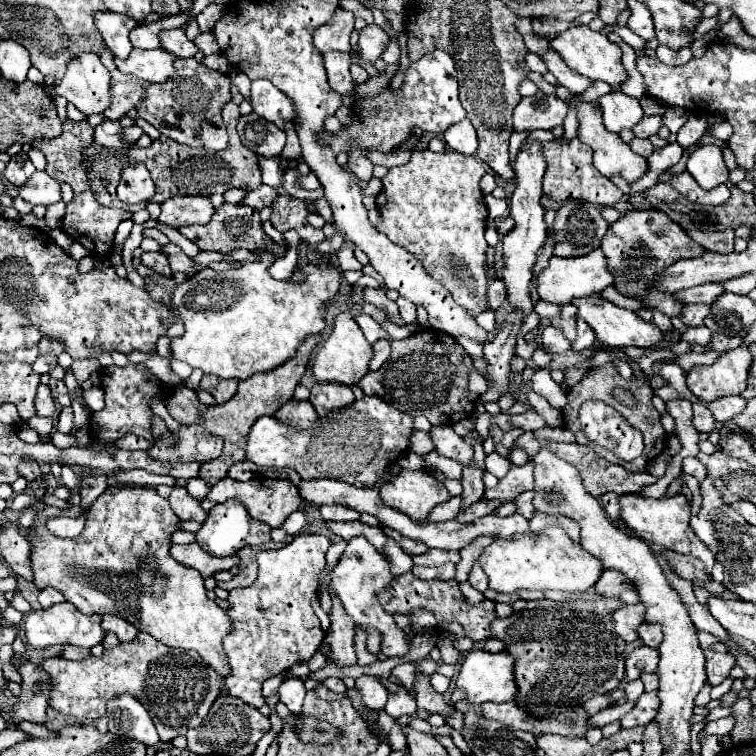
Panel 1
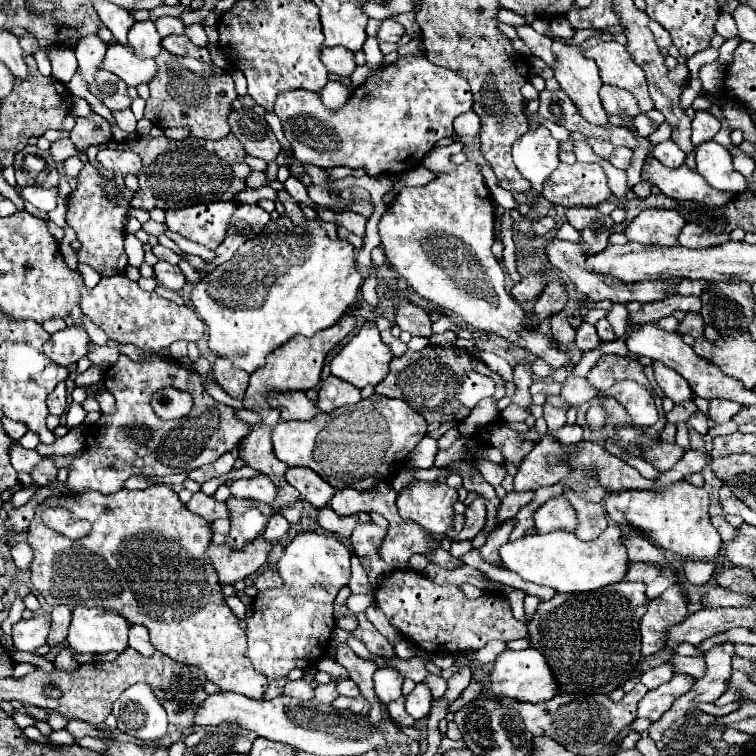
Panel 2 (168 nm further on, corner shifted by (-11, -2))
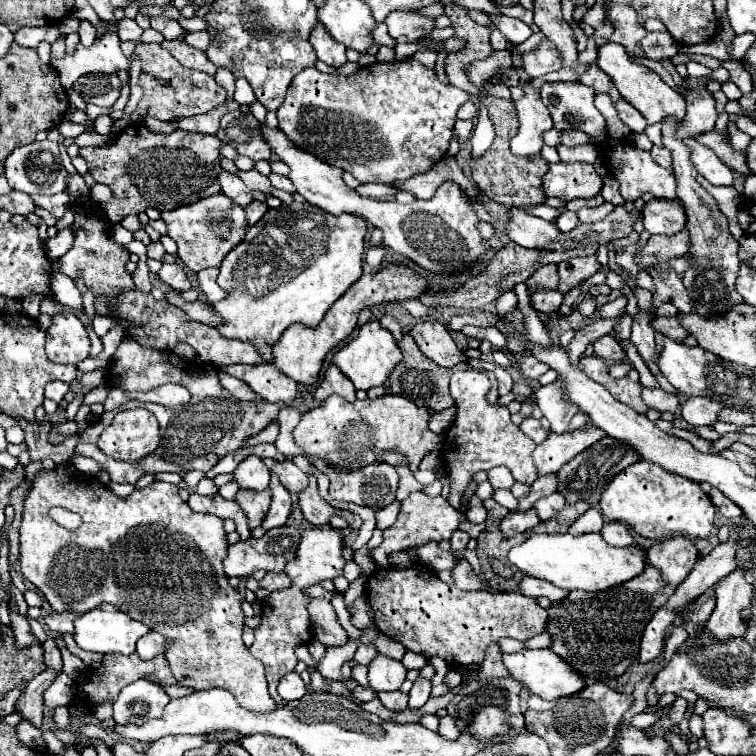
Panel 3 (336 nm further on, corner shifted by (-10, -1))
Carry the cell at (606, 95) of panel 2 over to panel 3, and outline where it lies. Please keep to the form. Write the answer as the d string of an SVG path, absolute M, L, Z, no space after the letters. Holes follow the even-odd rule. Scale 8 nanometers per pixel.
M596 64L588 66L588 72L582 76L580 82L586 84L586 86L590 86L592 90L596 90L596 94L610 92L610 86L612 86L612 80Z

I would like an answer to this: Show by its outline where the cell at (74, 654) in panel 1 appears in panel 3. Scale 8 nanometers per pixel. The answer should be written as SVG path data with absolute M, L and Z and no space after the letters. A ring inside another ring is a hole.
M44 670L34 680L28 682L26 692L16 702L16 710L22 712L22 716L26 720L30 720L36 728L40 728L40 722L42 722L42 708L44 708L42 692L56 680L56 676L58 676L56 670Z

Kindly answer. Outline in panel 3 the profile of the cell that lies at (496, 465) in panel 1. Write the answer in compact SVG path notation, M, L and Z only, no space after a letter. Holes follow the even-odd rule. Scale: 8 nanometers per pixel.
M496 490L492 498L498 500L502 506L506 506L508 510L516 510L516 498L512 496L510 490Z

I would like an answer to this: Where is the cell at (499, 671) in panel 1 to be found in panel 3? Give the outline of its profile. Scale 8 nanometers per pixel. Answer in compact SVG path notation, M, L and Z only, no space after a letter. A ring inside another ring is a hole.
M548 648L546 650L520 650L516 654L502 654L502 662L508 668L510 676L514 676L518 682L522 682L524 688L528 688L532 694L544 700L556 700L560 696L570 696L584 688L582 676L576 674L576 670L572 670L566 662L562 662L562 658L558 658Z

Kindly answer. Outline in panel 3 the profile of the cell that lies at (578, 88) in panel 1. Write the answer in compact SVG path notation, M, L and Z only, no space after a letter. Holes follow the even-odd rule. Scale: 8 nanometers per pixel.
M490 16L496 24L496 28L512 42L512 44L522 44L524 36L532 34L532 28L524 24L518 18L508 18L508 16Z

